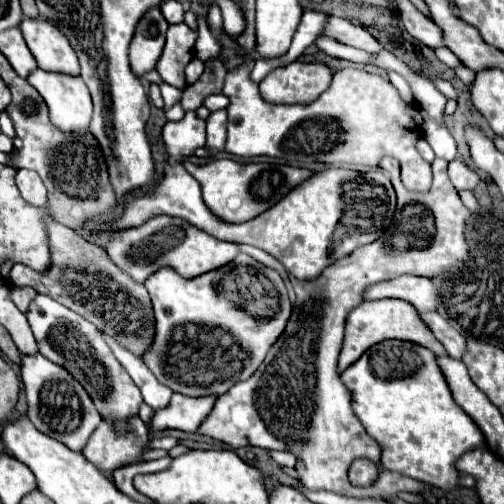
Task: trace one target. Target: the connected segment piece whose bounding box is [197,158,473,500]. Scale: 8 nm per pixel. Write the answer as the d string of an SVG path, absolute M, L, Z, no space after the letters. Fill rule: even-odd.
M383 158L379 162L381 168L389 172L389 178L397 192L397 206L399 206L399 220L397 224L379 240L353 250L347 258L337 260L331 264L319 278L311 282L295 280L289 274L289 279L297 300L293 306L293 314L285 326L285 332L269 350L263 364L257 372L243 382L237 382L229 392L217 398L211 414L199 426L199 434L207 434L215 440L229 444L231 448L247 448L259 446L267 450L285 450L297 456L295 470L301 474L299 480L307 490L327 490L347 498L379 498L385 500L387 496L397 496L399 492L423 492L427 488L425 482L415 478L397 474L397 472L381 472L379 480L369 488L351 486L347 480L347 470L355 458L369 458L379 462L381 444L373 440L363 424L351 410L351 396L345 388L337 360L343 346L343 328L349 312L363 302L363 294L369 286L397 278L401 274L415 274L415 276L441 276L449 268L457 264L471 264L473 254L465 238L465 224L471 212L463 206L457 190L449 182L447 176L447 162L435 158L433 166L433 186L427 194L415 194L405 190L399 178L399 162L395 158ZM415 204L429 216L419 216L413 220L425 238L423 244L429 246L415 246L411 242L395 244L393 238L403 238L409 230L409 218L403 214L405 206Z

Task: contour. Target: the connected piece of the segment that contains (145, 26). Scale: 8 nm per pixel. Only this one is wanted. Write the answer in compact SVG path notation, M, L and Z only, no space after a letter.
M151 8L137 24L135 36L129 46L129 60L131 60L131 70L139 78L143 78L149 70L155 70L157 56L161 56L165 46L167 26L169 24L161 16L159 8Z

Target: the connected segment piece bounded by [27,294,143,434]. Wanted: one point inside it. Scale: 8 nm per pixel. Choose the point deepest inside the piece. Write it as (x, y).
(63, 336)

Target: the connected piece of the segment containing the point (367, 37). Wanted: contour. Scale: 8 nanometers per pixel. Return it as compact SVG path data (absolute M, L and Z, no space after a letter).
M331 16L325 34L343 42L343 44L351 44L351 46L363 48L367 52L381 52L383 50L383 44L379 40L375 40L375 36L365 26L353 24L345 18Z

